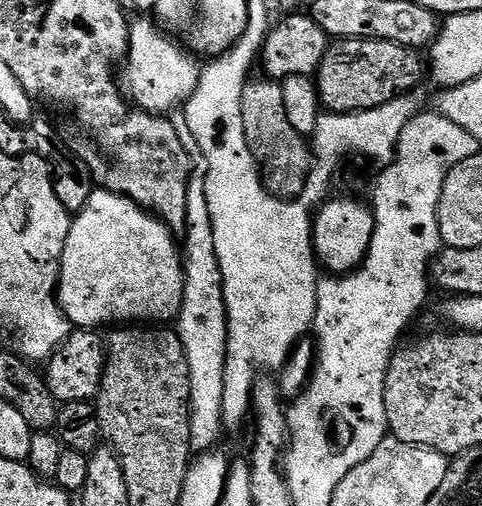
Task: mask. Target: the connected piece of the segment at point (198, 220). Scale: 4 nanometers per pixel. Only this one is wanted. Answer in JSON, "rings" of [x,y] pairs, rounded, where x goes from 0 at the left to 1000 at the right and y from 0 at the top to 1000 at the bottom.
{"rings":[[[398,338],[396,358],[388,370],[384,399],[388,447],[388,490],[384,482],[384,536],[380,542],[380,603],[367,626],[367,662],[388,696],[388,721],[396,749],[396,883],[405,889],[429,889],[461,854],[463,781],[467,779],[467,723],[471,721],[471,607],[463,587],[463,543],[454,532],[454,512],[442,486],[442,439],[434,431],[434,399],[425,393],[425,352],[421,340]]]}

